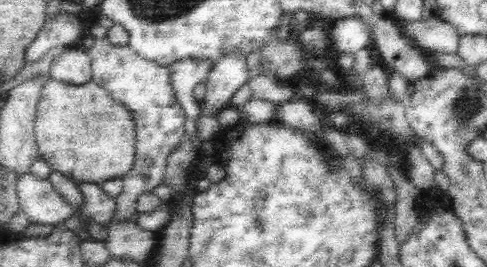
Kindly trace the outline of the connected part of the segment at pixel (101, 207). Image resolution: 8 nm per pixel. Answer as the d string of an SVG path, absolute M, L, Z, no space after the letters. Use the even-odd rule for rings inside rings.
M77 182L83 192L83 205L78 209L93 222L104 224L111 222L116 206L116 198L107 195L98 183Z

